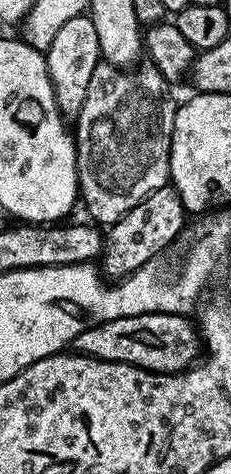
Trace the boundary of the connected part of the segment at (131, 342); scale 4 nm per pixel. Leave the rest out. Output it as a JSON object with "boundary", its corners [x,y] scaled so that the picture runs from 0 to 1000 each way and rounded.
{"boundary":[[[636,654],[606,665],[519,660],[472,677],[333,703],[316,726],[320,747],[394,749],[476,766],[576,770],[701,791],[749,791],[766,783],[805,783],[848,772],[866,755],[866,692],[831,675],[827,684],[805,662],[745,665],[732,656]]]}

